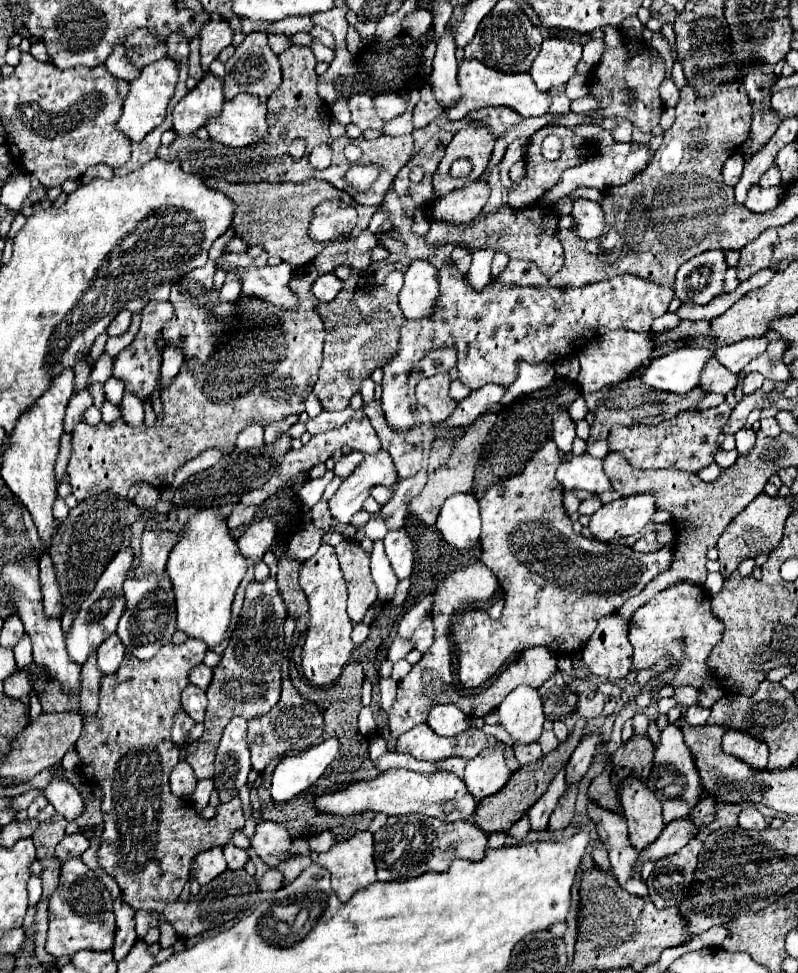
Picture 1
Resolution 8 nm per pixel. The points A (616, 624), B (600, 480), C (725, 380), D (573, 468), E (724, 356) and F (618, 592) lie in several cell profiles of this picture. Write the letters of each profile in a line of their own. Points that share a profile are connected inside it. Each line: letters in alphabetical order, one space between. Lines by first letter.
A
B D
C
E
F

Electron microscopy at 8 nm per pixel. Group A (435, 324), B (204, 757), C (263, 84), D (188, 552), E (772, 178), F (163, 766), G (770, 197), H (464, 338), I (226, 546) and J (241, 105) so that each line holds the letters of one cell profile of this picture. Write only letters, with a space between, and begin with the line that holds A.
A H
B
C
D I
E
F
G
J

